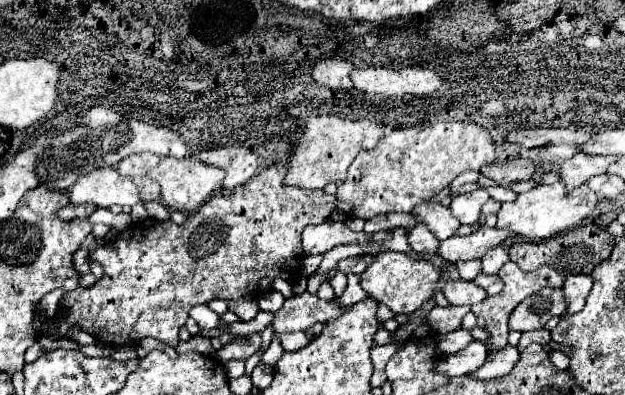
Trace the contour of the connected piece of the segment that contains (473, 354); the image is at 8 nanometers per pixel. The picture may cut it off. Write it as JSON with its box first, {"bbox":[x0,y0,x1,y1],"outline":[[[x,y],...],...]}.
{"bbox":[439,341,487,377],"outline":[[[473,341],[469,343],[463,351],[455,353],[455,355],[447,355],[439,361],[439,371],[447,373],[449,377],[455,375],[469,375],[475,369],[479,369],[487,359],[487,347],[481,341]]]}

